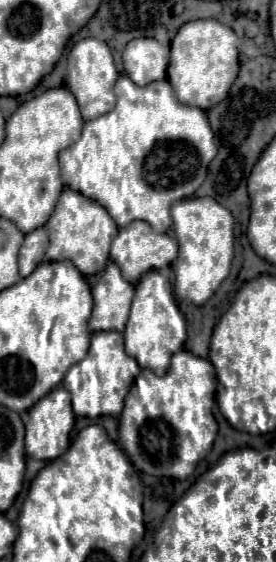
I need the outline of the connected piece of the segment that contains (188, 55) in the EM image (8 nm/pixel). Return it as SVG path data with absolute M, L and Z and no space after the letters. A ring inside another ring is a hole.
M199 19L185 23L171 41L171 61L167 67L167 81L171 83L179 103L211 109L223 101L239 71L239 39L235 31L215 19Z

